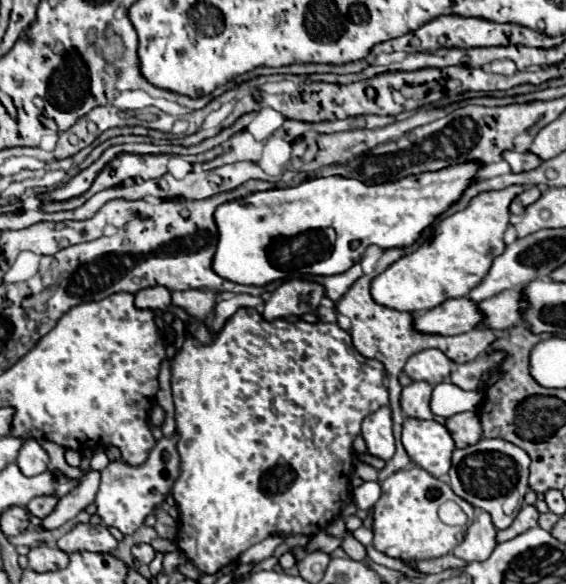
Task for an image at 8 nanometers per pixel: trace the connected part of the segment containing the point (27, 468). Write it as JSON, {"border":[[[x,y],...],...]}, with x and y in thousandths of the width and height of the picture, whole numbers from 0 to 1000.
{"border":[[[44,752],[41,765],[34,769],[30,796],[48,817],[58,817],[87,800],[87,779],[62,752]]]}

